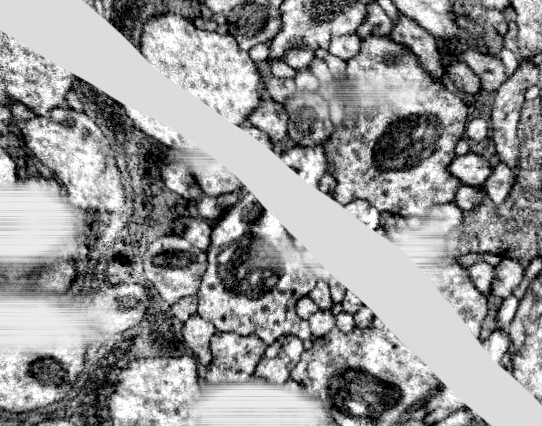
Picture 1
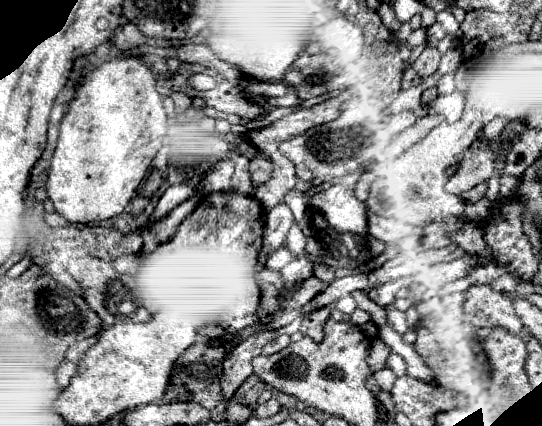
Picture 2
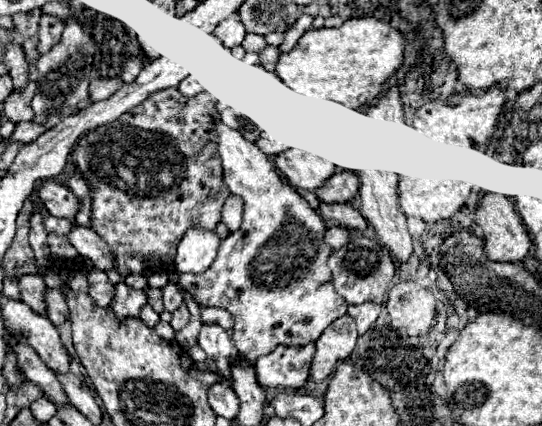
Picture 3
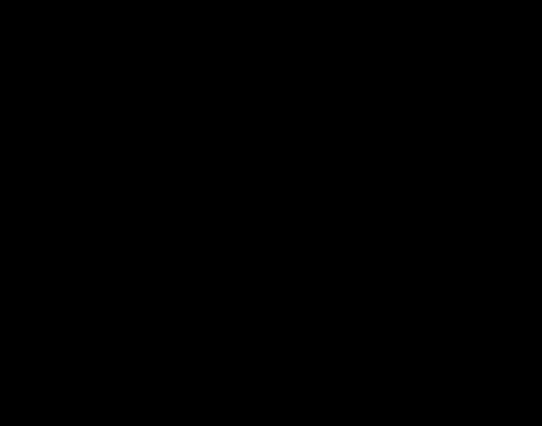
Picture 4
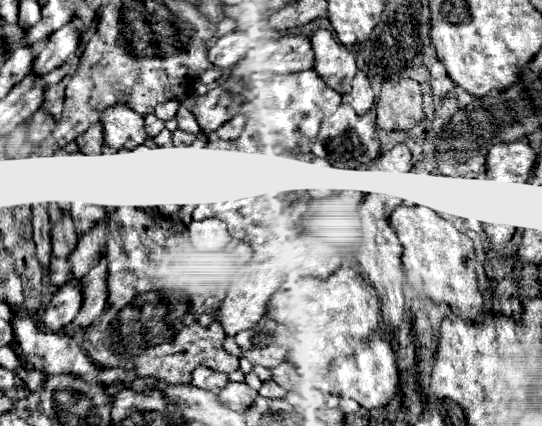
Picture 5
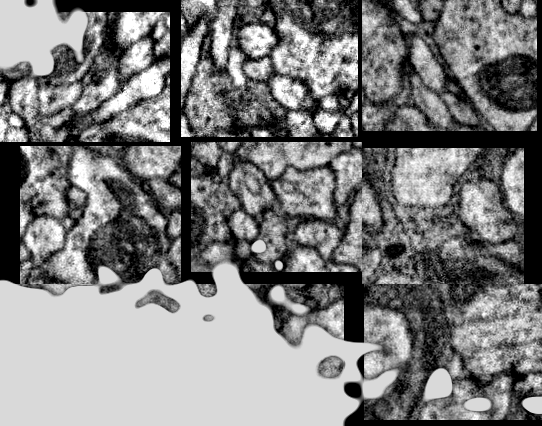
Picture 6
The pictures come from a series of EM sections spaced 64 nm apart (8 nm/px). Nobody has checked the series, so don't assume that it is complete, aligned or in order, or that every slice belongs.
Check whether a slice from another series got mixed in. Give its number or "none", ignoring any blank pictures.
2

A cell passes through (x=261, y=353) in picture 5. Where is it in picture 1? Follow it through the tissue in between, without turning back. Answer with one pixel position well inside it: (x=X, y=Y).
(x=310, y=122)

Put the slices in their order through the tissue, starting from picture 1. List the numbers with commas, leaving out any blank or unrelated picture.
1, 6, 3, 5

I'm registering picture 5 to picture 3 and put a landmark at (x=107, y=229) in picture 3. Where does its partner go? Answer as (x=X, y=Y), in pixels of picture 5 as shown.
(x=117, y=263)

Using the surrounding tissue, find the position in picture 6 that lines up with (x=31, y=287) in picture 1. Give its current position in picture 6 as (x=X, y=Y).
(x=496, y=277)

